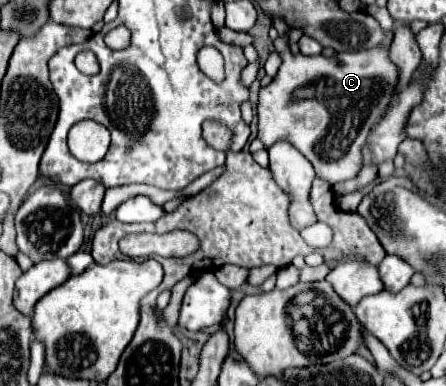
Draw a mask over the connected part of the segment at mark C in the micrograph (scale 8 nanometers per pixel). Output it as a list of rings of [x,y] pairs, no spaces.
[[[287,36],[277,38],[273,44],[281,52],[283,64],[271,84],[259,90],[257,138],[265,148],[281,140],[291,142],[313,164],[317,176],[329,184],[355,178],[363,166],[361,148],[397,88],[399,74],[387,56],[389,50],[371,48],[325,58],[321,54],[293,56],[287,46]]]

